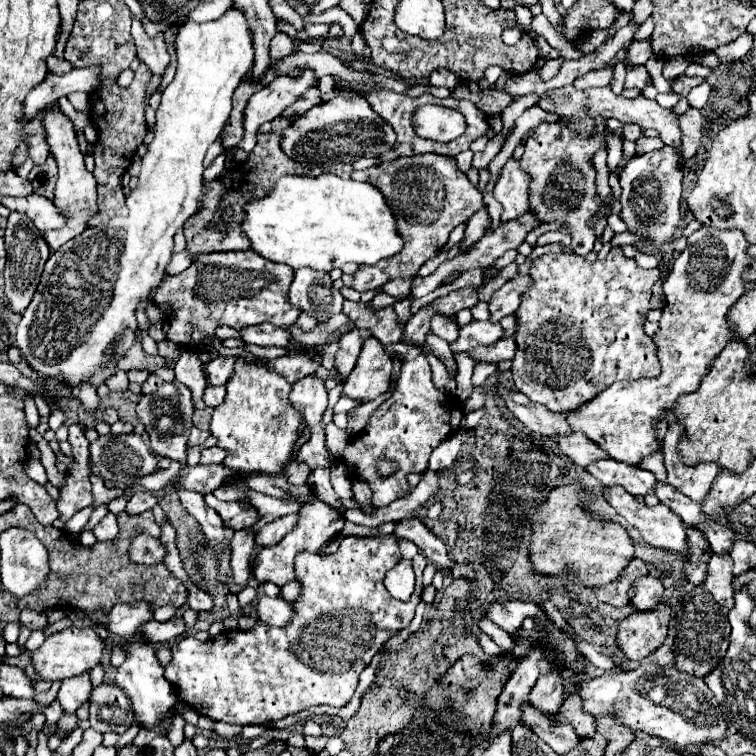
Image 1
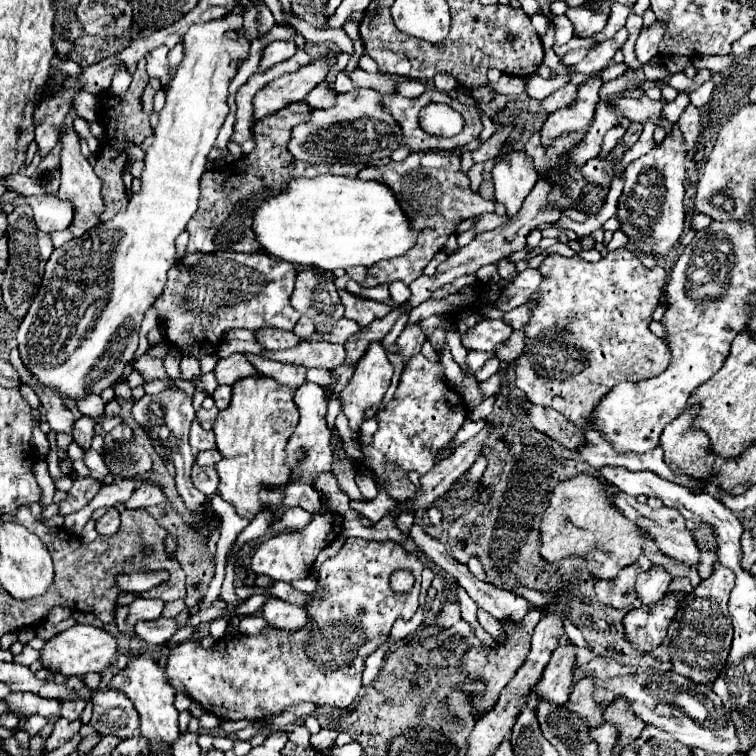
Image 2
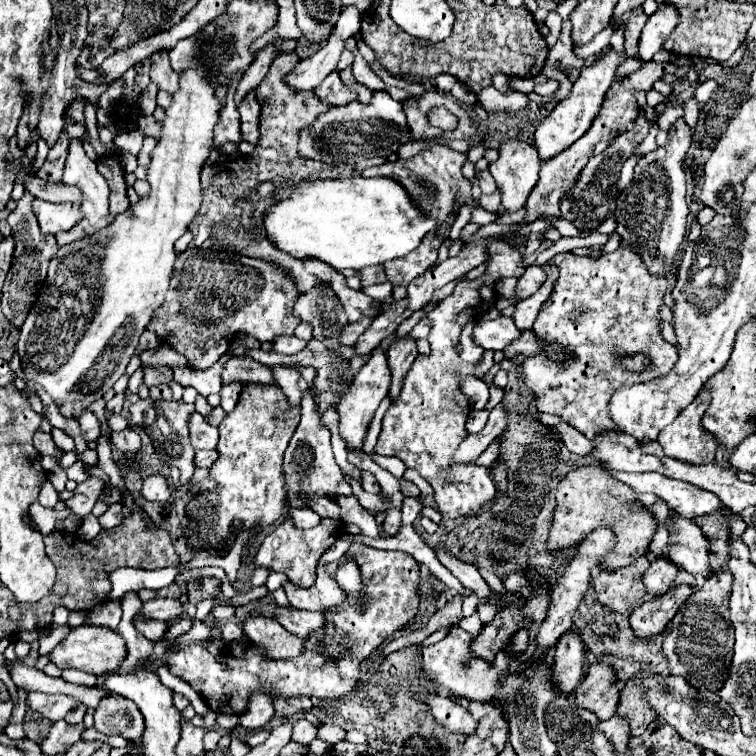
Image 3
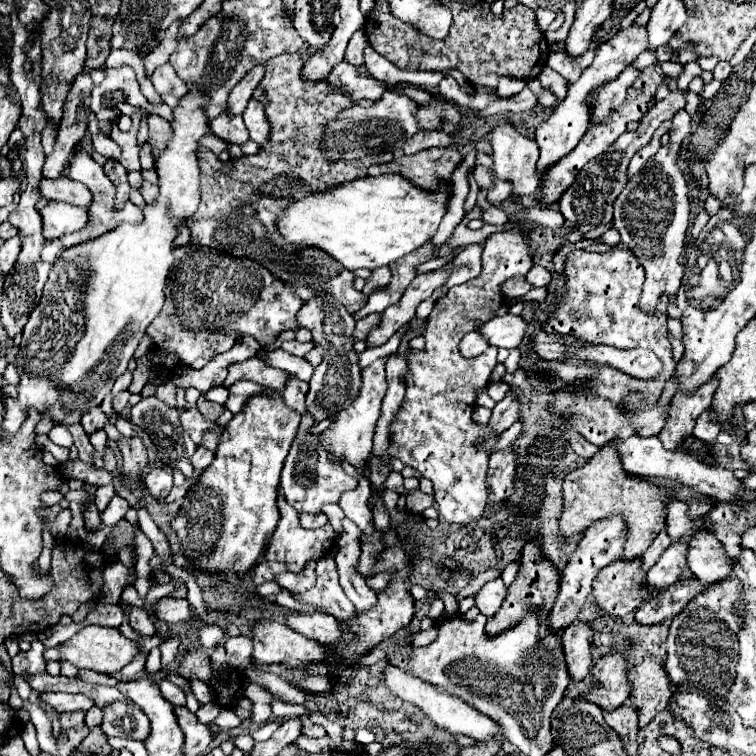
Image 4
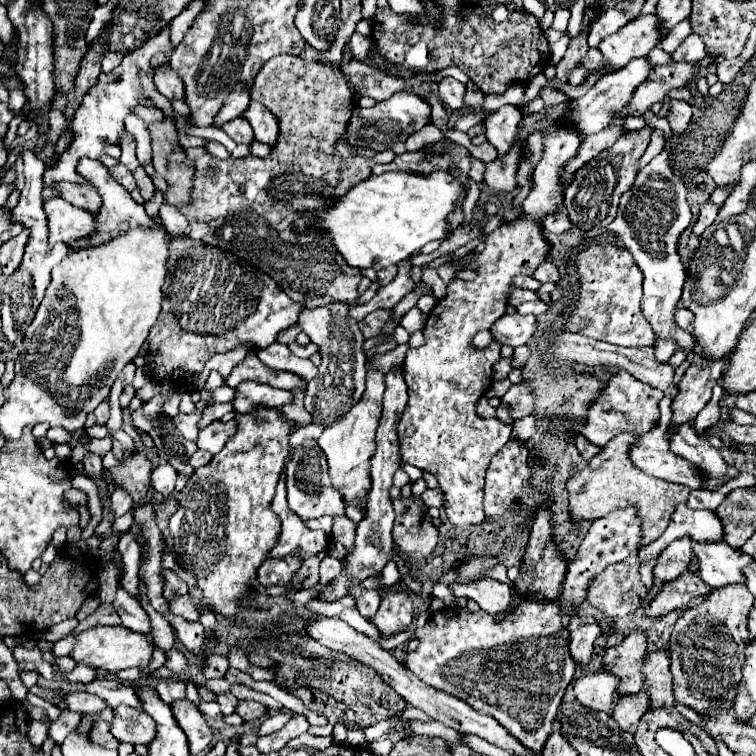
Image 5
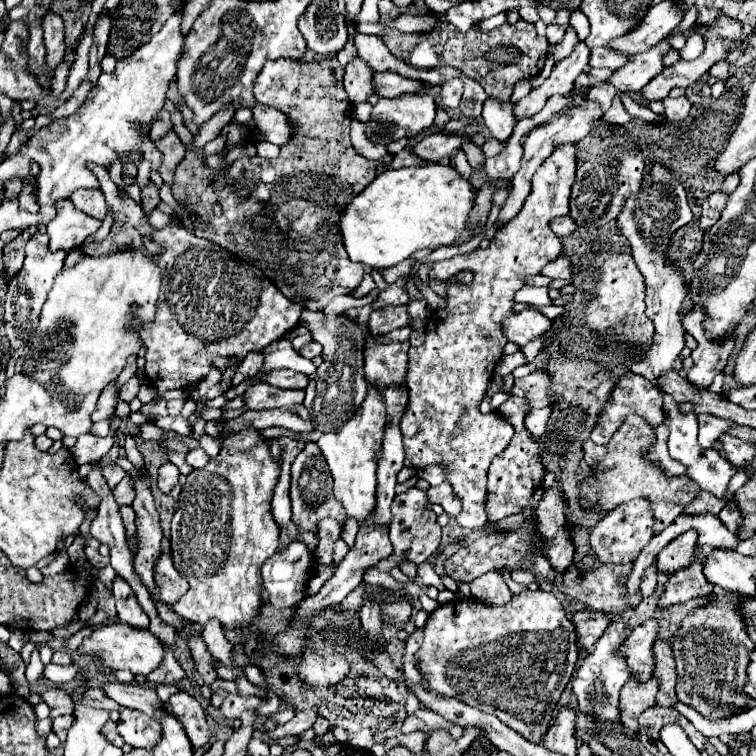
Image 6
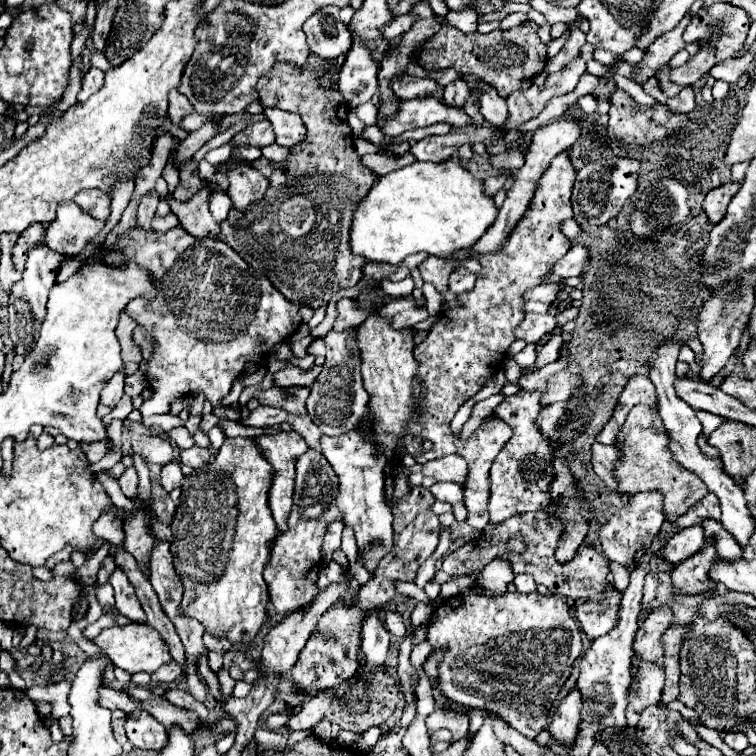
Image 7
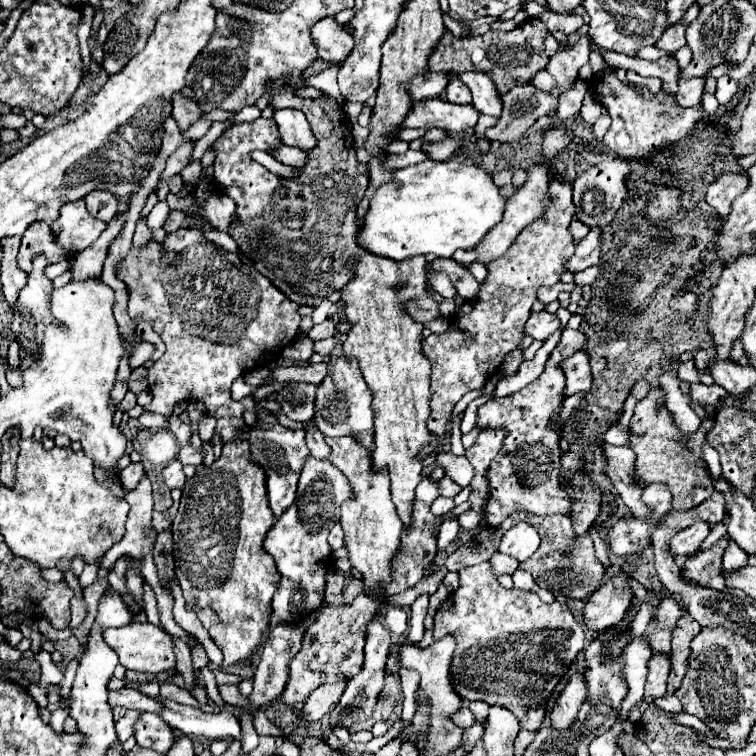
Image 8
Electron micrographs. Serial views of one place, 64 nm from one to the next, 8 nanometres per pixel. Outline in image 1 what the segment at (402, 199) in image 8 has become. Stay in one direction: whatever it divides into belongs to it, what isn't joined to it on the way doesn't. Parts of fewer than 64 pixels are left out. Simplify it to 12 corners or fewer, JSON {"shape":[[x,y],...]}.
{"shape":[[282,176],[244,206],[266,260],[330,272],[404,240],[368,182]]}

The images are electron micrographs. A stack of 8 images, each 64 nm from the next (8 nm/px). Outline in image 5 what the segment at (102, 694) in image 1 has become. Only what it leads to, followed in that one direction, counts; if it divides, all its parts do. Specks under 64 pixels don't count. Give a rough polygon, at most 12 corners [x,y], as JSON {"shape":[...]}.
{"shape":[[114,708],[110,732],[120,742],[148,744],[156,724],[144,710]]}

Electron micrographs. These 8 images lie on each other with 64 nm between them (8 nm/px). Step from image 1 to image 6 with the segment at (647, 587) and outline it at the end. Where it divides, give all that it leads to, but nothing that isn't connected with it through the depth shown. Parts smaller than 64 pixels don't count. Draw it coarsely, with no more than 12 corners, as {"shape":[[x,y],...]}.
{"shape":[[696,532],[674,538],[656,558],[656,568],[674,574],[692,564]]}

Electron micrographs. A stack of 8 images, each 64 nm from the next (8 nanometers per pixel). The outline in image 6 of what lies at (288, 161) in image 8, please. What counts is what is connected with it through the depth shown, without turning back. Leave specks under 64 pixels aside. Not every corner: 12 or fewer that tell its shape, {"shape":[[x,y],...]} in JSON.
{"shape":[[261,141],[255,143],[257,155],[274,159],[280,147]]}

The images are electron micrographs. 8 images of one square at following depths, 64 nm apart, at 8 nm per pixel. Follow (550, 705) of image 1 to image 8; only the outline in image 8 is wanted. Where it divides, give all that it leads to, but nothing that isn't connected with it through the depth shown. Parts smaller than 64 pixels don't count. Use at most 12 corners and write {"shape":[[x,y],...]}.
{"shape":[[628,570],[604,582],[584,604],[592,632],[616,626],[630,604]]}

